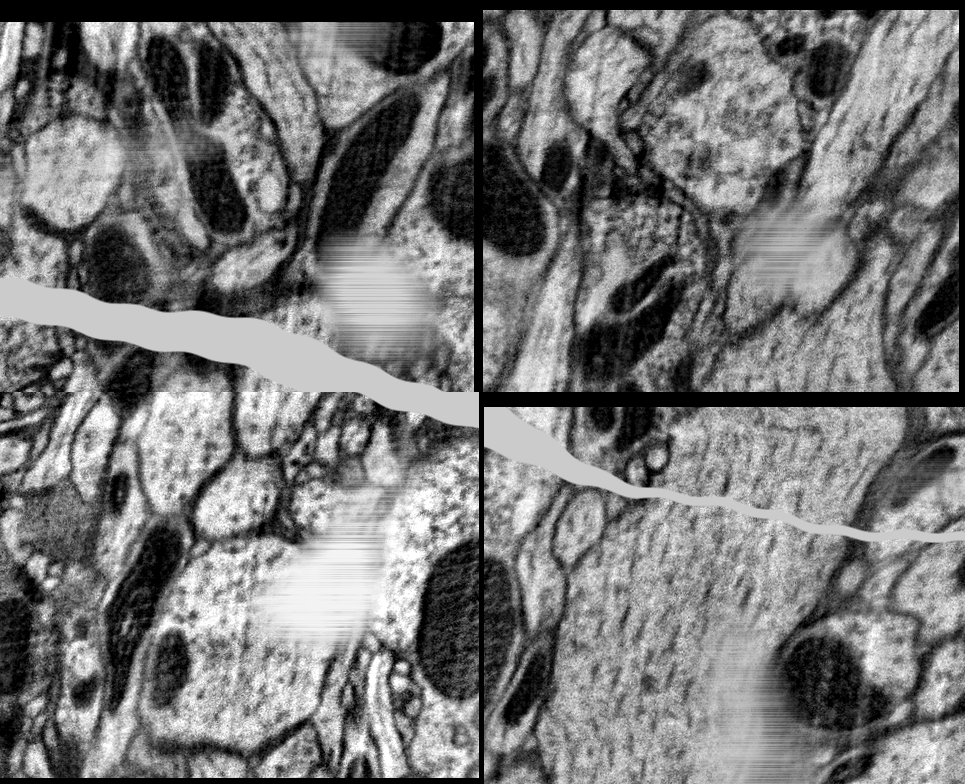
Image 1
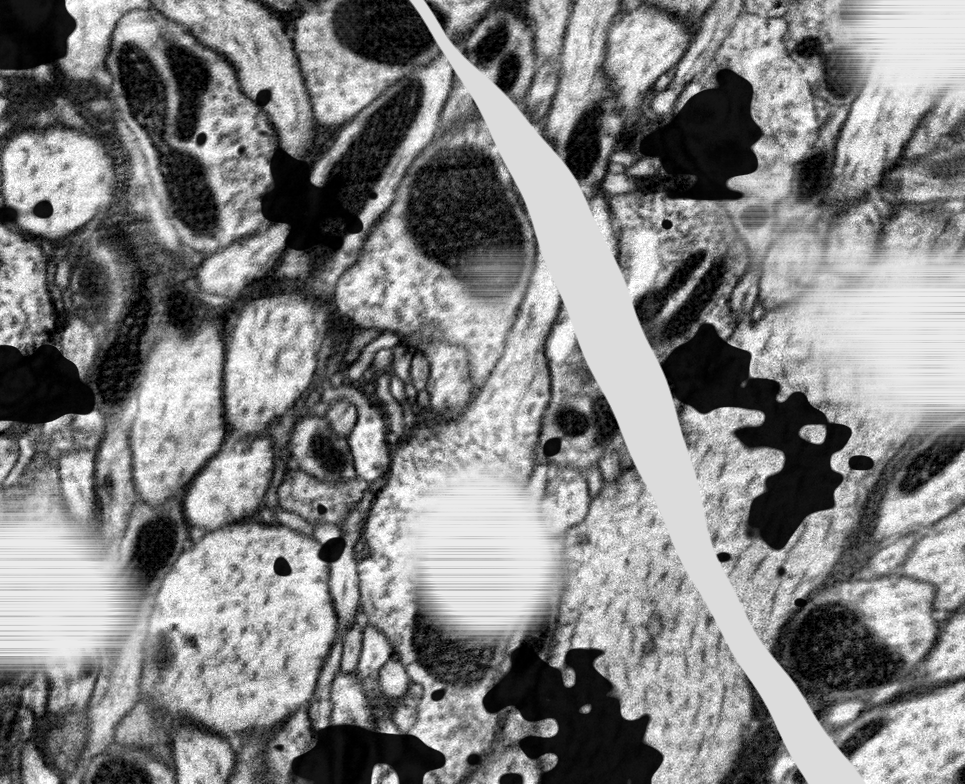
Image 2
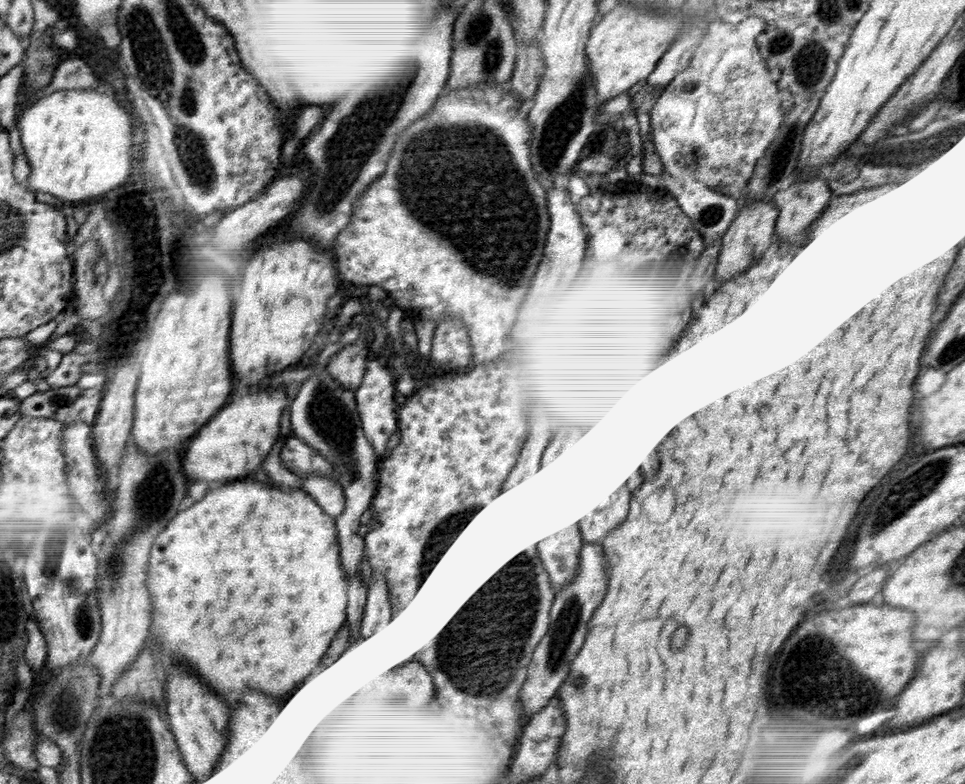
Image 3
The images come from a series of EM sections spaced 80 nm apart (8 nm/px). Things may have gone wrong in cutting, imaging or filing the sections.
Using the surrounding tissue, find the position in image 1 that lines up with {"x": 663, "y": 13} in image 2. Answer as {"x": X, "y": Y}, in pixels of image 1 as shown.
{"x": 634, "y": 27}

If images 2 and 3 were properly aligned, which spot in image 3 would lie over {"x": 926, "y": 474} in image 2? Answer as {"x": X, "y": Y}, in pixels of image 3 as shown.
{"x": 913, "y": 499}

